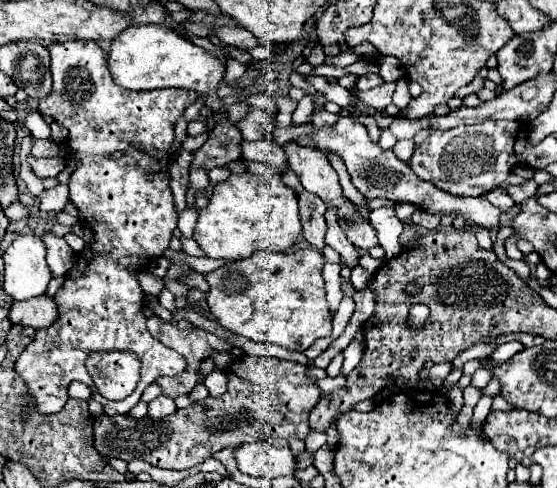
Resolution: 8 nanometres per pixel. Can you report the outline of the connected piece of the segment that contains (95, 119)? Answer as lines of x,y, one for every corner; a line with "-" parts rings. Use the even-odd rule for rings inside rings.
66,41
54,43
48,47
50,51
50,71
52,71
52,93
46,99
40,99
38,111
42,115
52,117
62,127
70,131
68,145
72,149
70,157
80,159
82,163
70,177
70,199
76,203
80,211
82,223
92,227
96,239
86,245
86,249
78,255
78,267
66,273
66,283
54,297
58,303
60,317
48,329
36,331
34,341
24,349
24,353
16,361
16,371
30,387
36,397
36,407
40,413
56,413
64,407
68,399
70,381
86,383
92,389
92,397
104,407
106,415
126,415
142,397
142,391
154,383
162,375
180,375
186,369
186,361
154,339
146,329
146,317
142,315
142,289
136,281
136,275
144,263
158,259
172,239
172,231
178,223
172,191
170,191
170,175
168,175
168,147
174,141
174,121
184,115
186,107
196,101
196,91
188,89
162,89
162,91
124,91
124,87
116,85
108,71
108,53
94,41
-
124,151
124,157
112,159
110,153
-
92,351
130,351
136,353
142,361
140,381
136,391
122,401
104,399
86,371
86,359

